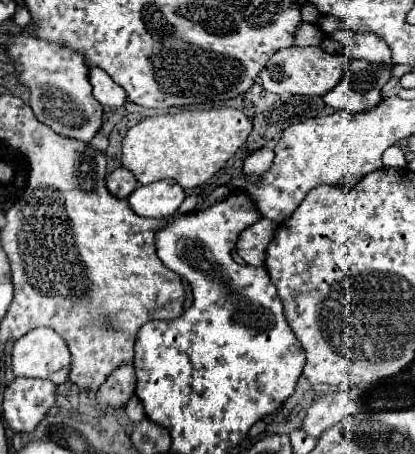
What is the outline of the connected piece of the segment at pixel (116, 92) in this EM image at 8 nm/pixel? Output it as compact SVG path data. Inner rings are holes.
M91 68L89 70L89 80L93 84L93 96L103 104L103 106L123 106L127 102L127 94L125 90L115 84L103 70L99 68Z

